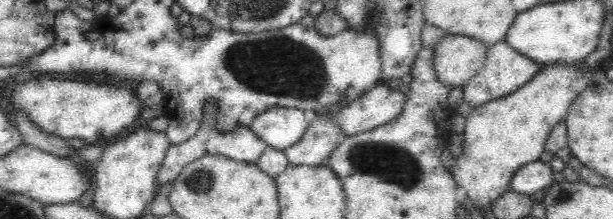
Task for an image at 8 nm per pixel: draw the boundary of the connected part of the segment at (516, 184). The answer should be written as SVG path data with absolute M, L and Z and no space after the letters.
M530 162L516 170L507 185L508 190L530 195L542 190L552 181L552 168L546 162Z

